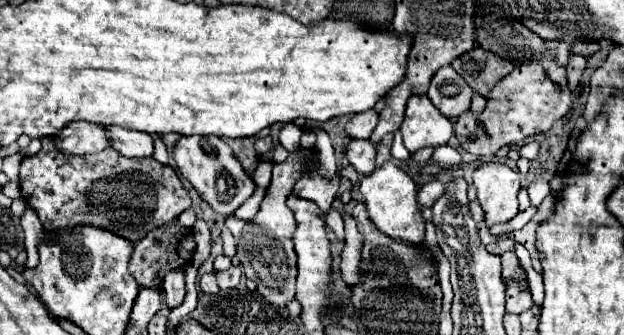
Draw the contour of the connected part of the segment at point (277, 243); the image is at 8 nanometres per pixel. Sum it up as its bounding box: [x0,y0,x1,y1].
[226,149,312,307]

